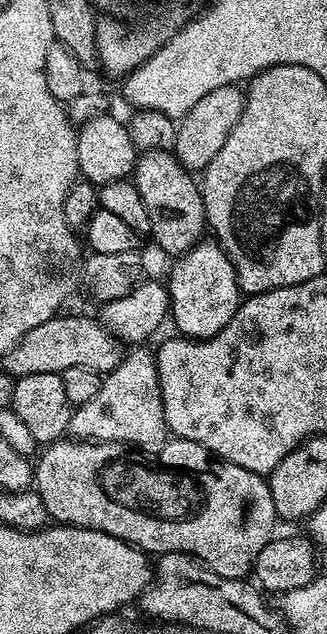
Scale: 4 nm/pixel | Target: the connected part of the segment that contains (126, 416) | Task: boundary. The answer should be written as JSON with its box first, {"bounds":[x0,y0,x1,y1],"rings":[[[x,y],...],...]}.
{"bounds":[68,344,167,452],"rings":[[[141,344],[124,355],[121,363],[101,380],[96,396],[74,409],[68,433],[77,440],[120,442],[142,452],[153,452],[165,445],[167,427],[163,416],[161,389],[157,375],[157,355]]]}

